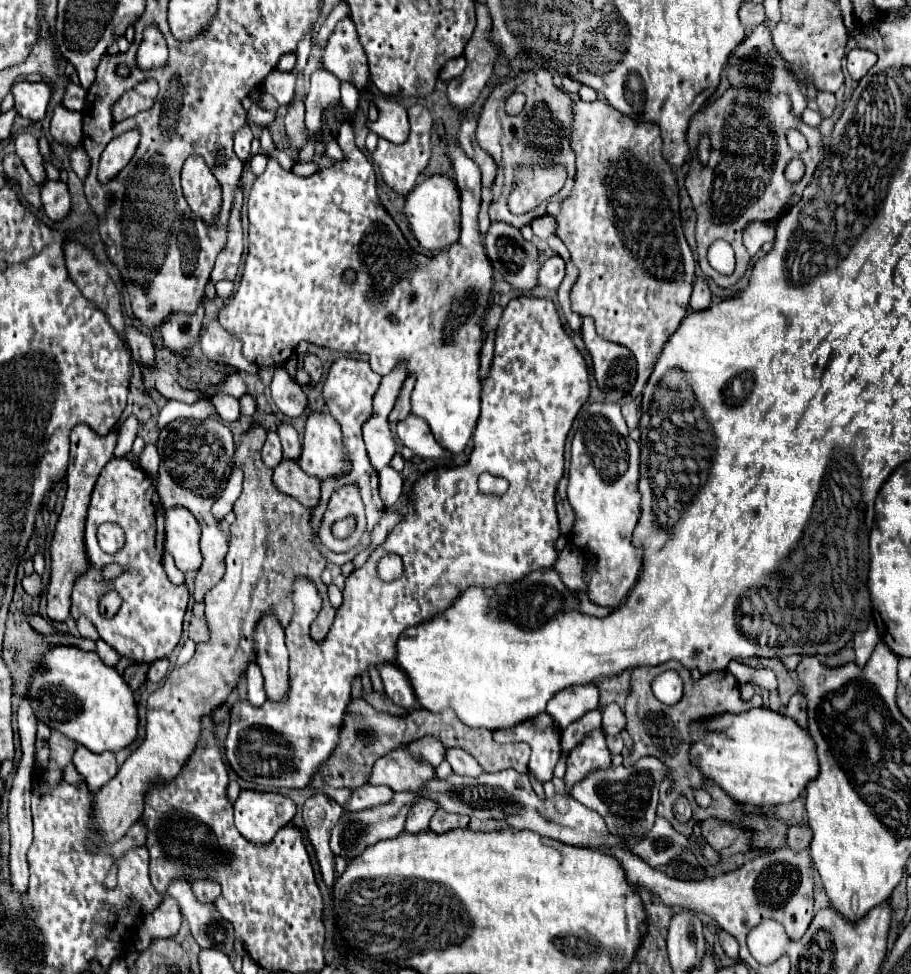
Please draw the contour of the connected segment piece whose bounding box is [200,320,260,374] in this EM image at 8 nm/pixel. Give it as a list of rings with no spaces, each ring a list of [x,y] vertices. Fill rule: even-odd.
[[[212,320],[202,328],[200,344],[202,344],[202,352],[210,364],[219,367],[236,365],[248,374],[257,374],[260,369],[258,365],[244,358],[242,340],[238,336],[230,334],[228,330],[224,330],[218,320]]]

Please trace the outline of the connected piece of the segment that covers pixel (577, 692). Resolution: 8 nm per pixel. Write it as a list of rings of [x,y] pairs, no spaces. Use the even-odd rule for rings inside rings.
[[[587,683],[586,686],[571,685],[570,688],[559,691],[548,702],[546,712],[560,724],[560,728],[566,728],[594,708],[598,708],[598,688],[596,684]]]

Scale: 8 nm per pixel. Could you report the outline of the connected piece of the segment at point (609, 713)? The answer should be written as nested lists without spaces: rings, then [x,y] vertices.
[[[616,702],[608,704],[602,714],[604,714],[602,728],[604,728],[606,734],[620,734],[626,728],[626,716],[624,716],[624,712],[620,710],[620,706]]]

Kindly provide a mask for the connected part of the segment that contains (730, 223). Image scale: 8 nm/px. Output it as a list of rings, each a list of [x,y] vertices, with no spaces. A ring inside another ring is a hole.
[[[728,88],[720,98],[710,102],[692,118],[688,130],[688,142],[692,148],[696,148],[702,134],[708,134],[712,142],[710,160],[706,166],[692,160],[692,170],[686,176],[686,190],[696,212],[698,264],[702,272],[720,288],[730,288],[744,276],[750,262],[750,256],[742,244],[742,230],[750,222],[776,222],[800,202],[802,190],[812,180],[812,174],[820,162],[824,144],[820,130],[804,124],[802,118],[792,112],[790,96],[776,94],[772,98],[762,98],[758,92],[750,92],[746,88]],[[788,128],[798,128],[808,140],[808,150],[800,154],[806,164],[806,174],[798,184],[790,184],[784,178],[786,162],[792,156],[798,156],[786,142]],[[714,240],[726,240],[734,248],[736,270],[732,276],[720,276],[708,266],[706,250]]]

